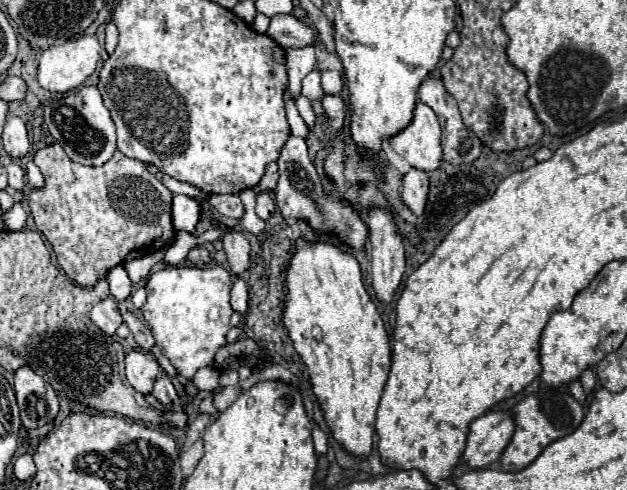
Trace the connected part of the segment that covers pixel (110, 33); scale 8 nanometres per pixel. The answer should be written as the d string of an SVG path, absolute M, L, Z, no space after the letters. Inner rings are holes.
M110 21L110 23L106 25L106 51L112 53L112 51L116 49L116 43L118 43L118 29L116 29L116 25Z

